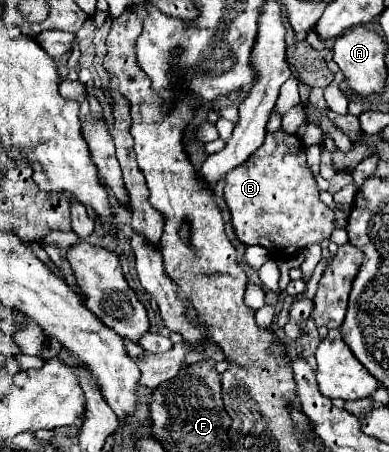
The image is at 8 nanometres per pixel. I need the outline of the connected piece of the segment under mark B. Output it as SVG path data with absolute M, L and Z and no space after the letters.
M284 130L266 134L264 144L242 166L230 170L224 180L224 200L230 210L230 222L234 234L238 236L238 242L244 246L258 244L266 248L272 258L286 260L310 244L328 240L334 232L334 212L320 200L316 178L312 176L306 164L306 148L302 146L302 140L296 134L288 134Z

